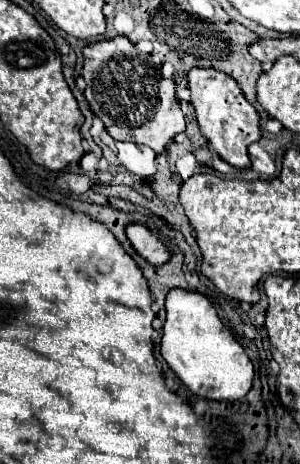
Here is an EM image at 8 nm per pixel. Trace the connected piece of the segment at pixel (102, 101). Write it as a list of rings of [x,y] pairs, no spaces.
[[[125,36],[87,44],[83,56],[85,66],[81,76],[87,82],[85,98],[115,140],[145,144],[161,154],[167,142],[185,130],[185,116],[175,98],[175,82],[161,76],[161,64],[155,64],[151,56],[139,56]]]

